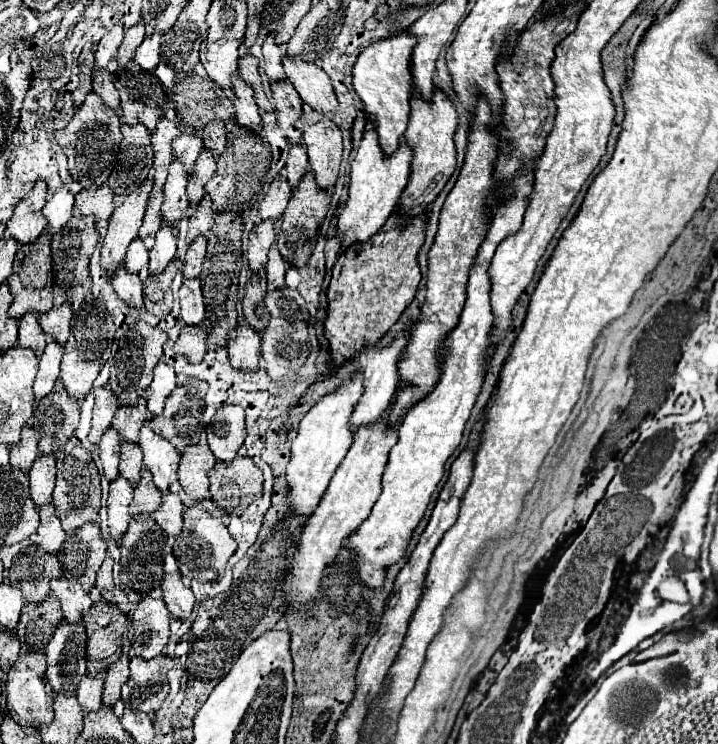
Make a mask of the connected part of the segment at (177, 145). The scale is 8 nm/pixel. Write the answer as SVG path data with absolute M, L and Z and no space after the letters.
M179 134L175 140L173 140L173 152L175 156L185 164L187 170L193 168L199 152L203 150L203 142L201 138L189 138L193 134Z

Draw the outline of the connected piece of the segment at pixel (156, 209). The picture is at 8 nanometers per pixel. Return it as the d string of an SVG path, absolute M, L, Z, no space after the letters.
M157 194L157 198L149 200L147 212L145 212L145 220L143 220L143 226L139 230L139 238L145 242L147 248L153 248L155 234L161 228L161 204L163 204L163 196L161 194Z

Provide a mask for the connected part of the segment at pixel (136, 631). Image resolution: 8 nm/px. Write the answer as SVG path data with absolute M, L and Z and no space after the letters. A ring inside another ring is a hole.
M143 598L129 622L129 640L137 656L159 656L169 640L169 610L161 598Z

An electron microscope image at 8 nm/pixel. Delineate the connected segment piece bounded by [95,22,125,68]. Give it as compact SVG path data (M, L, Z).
M117 22L109 30L109 34L105 34L101 38L101 42L97 44L97 52L95 52L95 60L97 60L99 68L107 68L107 62L115 56L119 44L123 42L123 36L125 36L125 26L123 26L123 22Z

